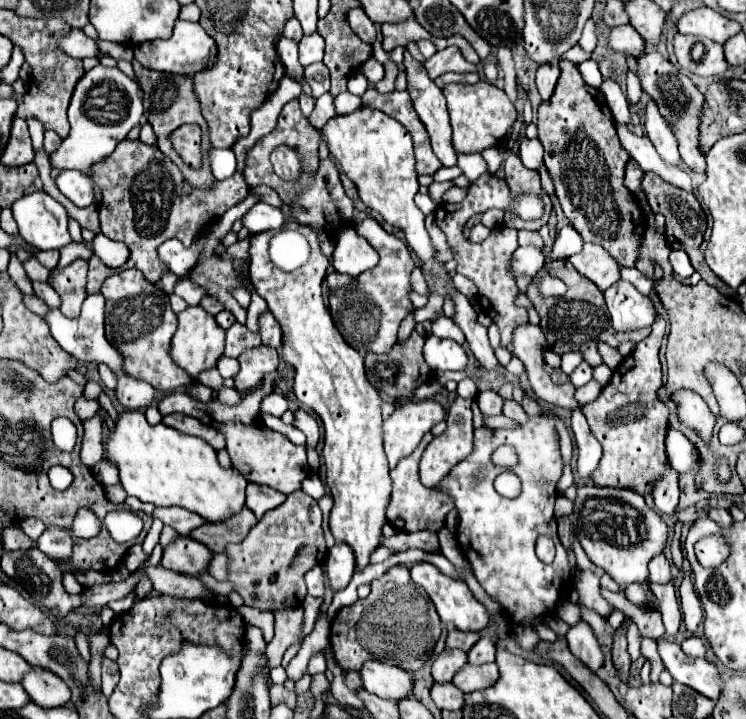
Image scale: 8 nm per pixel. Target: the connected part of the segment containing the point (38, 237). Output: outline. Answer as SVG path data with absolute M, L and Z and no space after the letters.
M32 192L22 196L12 206L20 236L38 250L60 250L72 244L68 234L68 214L46 192Z

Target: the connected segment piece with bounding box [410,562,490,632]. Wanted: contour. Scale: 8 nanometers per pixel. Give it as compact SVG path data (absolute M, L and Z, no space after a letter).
M428 562L414 564L410 568L410 572L412 572L412 580L428 592L428 596L434 602L436 612L438 612L442 622L448 622L448 624L452 624L458 630L474 630L474 632L480 632L488 624L490 618L488 618L486 608L472 596L472 592L468 590L468 586L462 580L448 578L446 574L442 574L436 566L432 566Z

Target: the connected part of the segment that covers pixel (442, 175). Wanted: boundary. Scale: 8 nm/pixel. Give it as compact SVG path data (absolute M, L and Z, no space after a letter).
M458 166L451 168L441 167L433 176L434 181L443 182L453 180L462 175L462 171Z

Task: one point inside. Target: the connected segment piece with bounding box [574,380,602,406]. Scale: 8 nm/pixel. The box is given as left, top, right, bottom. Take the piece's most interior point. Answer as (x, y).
(587, 393)

